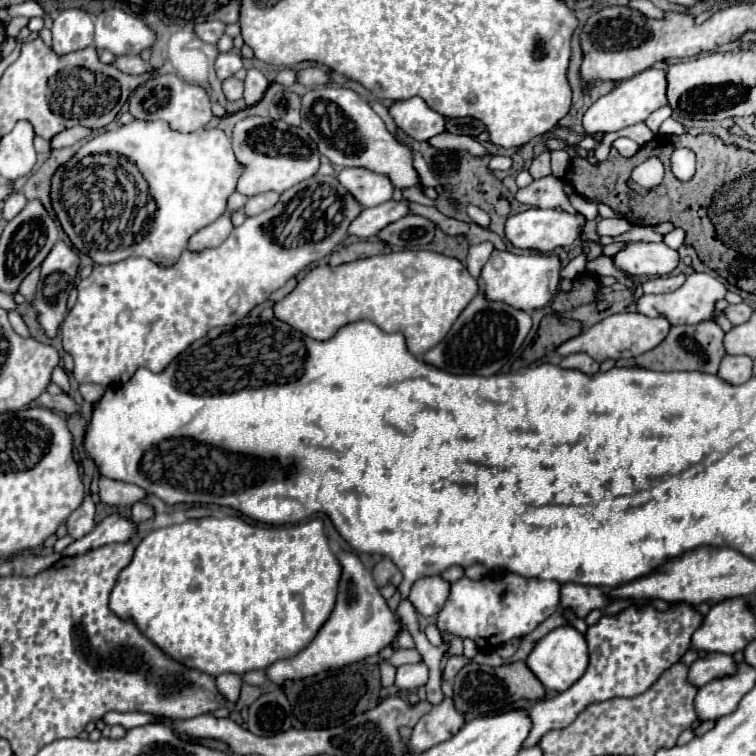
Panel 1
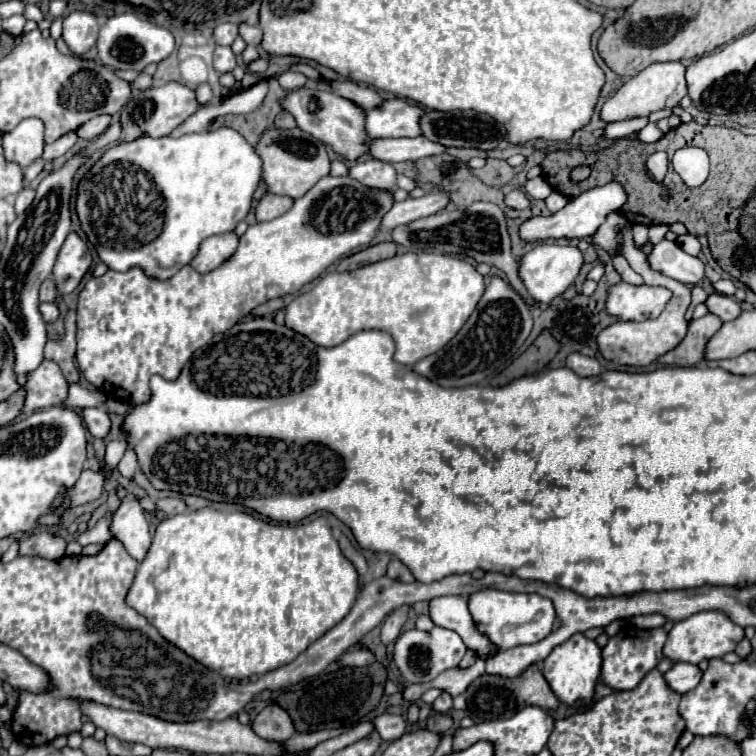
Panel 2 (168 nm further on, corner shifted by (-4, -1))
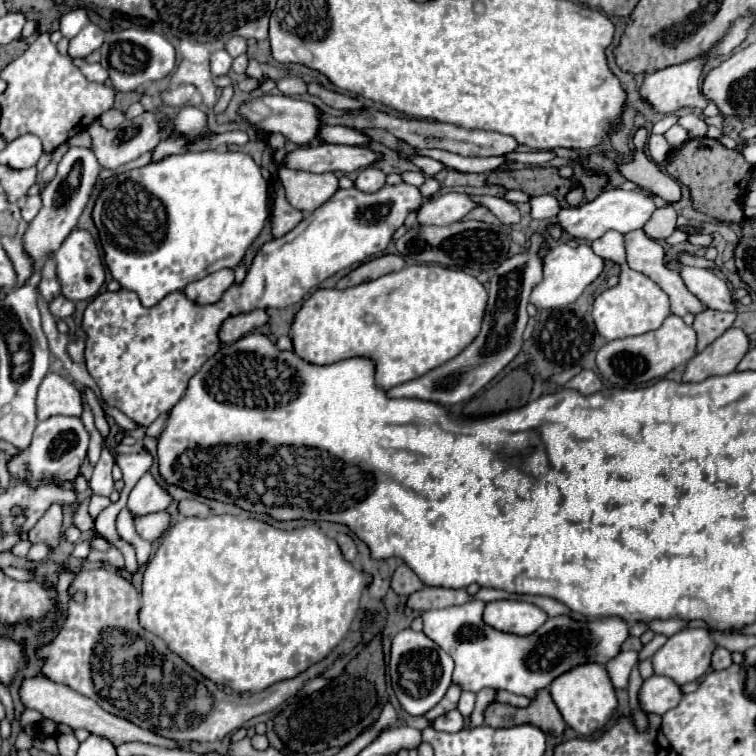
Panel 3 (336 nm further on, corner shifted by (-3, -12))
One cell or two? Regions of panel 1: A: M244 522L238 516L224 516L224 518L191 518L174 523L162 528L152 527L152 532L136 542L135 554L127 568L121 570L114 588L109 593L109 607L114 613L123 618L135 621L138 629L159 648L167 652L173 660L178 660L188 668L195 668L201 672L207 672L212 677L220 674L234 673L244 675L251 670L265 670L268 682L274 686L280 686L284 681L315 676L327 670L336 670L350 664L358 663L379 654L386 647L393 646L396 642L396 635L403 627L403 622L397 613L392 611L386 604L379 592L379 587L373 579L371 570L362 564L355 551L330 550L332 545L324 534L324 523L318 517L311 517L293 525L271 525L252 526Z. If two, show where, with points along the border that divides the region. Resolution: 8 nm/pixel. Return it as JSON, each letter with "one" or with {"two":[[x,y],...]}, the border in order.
{"A":{"two":[[336,552],[341,574],[329,617],[304,649],[292,657],[277,659],[265,670]]}}

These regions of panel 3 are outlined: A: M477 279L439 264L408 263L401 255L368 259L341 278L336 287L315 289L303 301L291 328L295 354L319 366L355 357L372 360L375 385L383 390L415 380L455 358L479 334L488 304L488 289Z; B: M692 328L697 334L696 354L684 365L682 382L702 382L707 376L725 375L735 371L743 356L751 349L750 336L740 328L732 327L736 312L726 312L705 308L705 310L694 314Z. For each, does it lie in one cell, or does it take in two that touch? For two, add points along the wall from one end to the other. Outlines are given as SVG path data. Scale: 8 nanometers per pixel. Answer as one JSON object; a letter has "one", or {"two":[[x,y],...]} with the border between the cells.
{"A":{"two":[[408,263],[396,271],[385,273],[369,281],[363,281],[344,288],[335,287]]},"B":{"two":[[732,327],[729,327],[696,353]]}}

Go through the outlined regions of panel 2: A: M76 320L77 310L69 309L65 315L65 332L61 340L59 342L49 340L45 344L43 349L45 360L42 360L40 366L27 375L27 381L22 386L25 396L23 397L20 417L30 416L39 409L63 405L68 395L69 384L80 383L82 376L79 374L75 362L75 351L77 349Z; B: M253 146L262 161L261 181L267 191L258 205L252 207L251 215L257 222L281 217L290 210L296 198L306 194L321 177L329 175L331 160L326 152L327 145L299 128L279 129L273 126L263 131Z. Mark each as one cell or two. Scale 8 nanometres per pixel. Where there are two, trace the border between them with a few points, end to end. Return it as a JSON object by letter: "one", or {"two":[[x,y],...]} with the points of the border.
{"A":{"two":[[45,359],[50,358],[57,364],[68,384]]},"B":{"two":[[267,192],[282,194],[295,199]]}}

